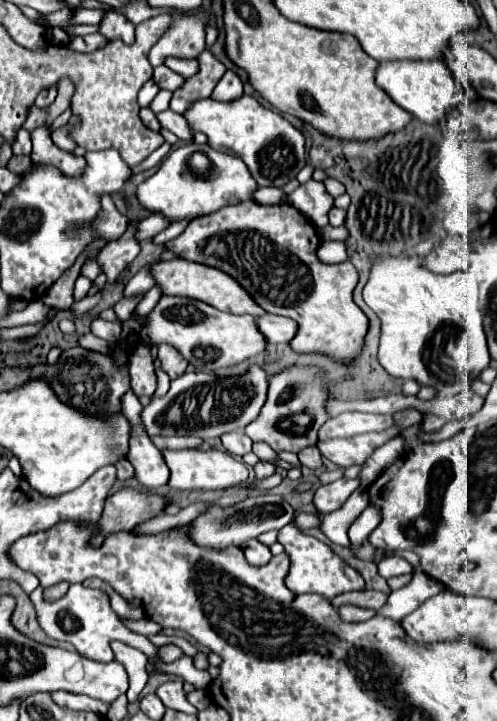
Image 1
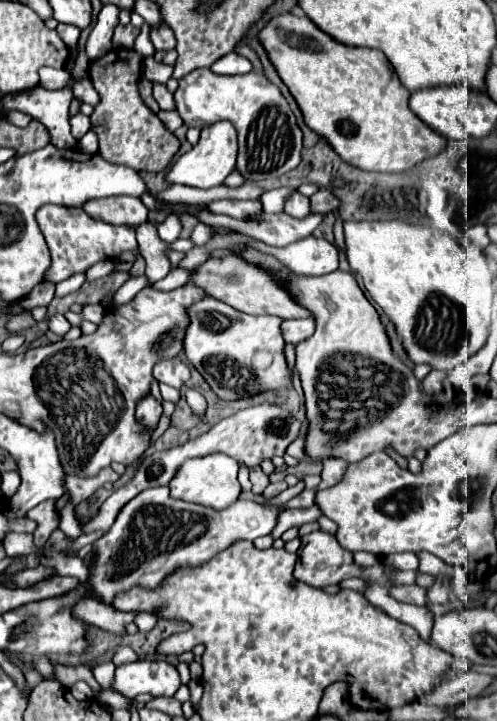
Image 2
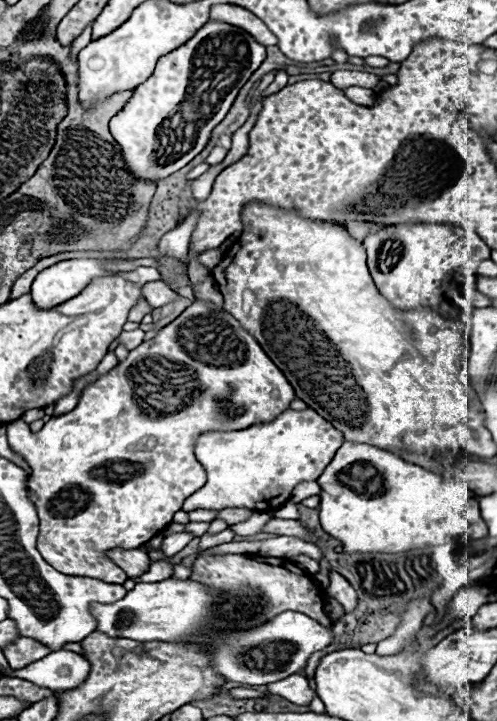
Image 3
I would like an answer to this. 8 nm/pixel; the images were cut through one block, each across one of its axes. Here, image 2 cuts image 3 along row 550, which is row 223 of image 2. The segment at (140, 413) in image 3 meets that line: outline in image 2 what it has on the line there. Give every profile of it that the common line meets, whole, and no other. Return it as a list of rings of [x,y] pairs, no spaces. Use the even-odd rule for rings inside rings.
[[[46,204],[38,210],[36,214],[38,224],[42,228],[42,234],[48,234],[48,248],[52,254],[52,266],[46,272],[48,282],[62,282],[70,278],[76,272],[86,272],[92,264],[100,260],[112,260],[118,254],[132,250],[138,246],[136,242],[136,232],[128,226],[112,226],[102,220],[90,218],[82,208],[66,208],[66,206],[56,206],[56,204]]]

